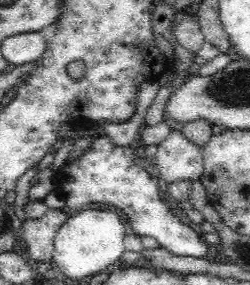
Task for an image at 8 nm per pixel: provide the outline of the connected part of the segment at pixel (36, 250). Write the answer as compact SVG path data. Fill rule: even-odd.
M48 208L38 219L24 219L22 238L27 246L24 255L32 264L53 258L54 237L68 215L60 209Z

